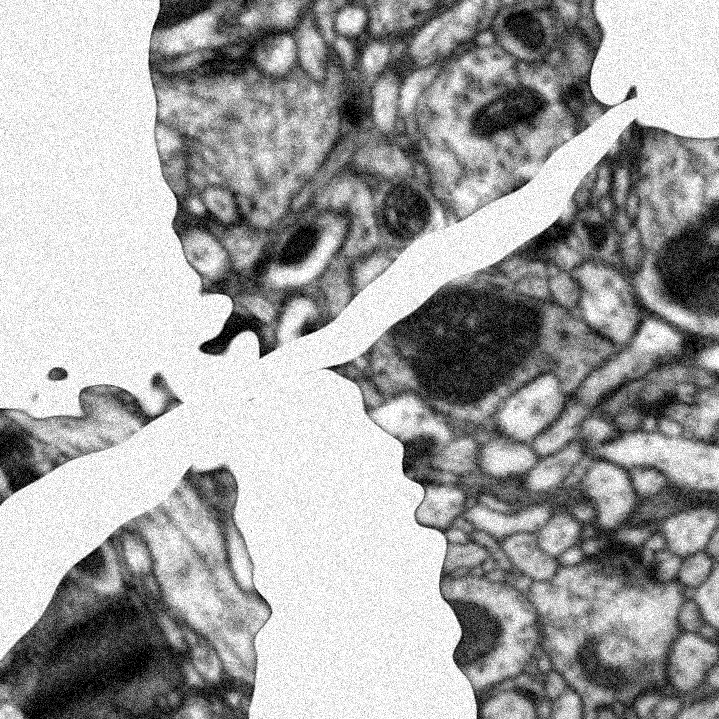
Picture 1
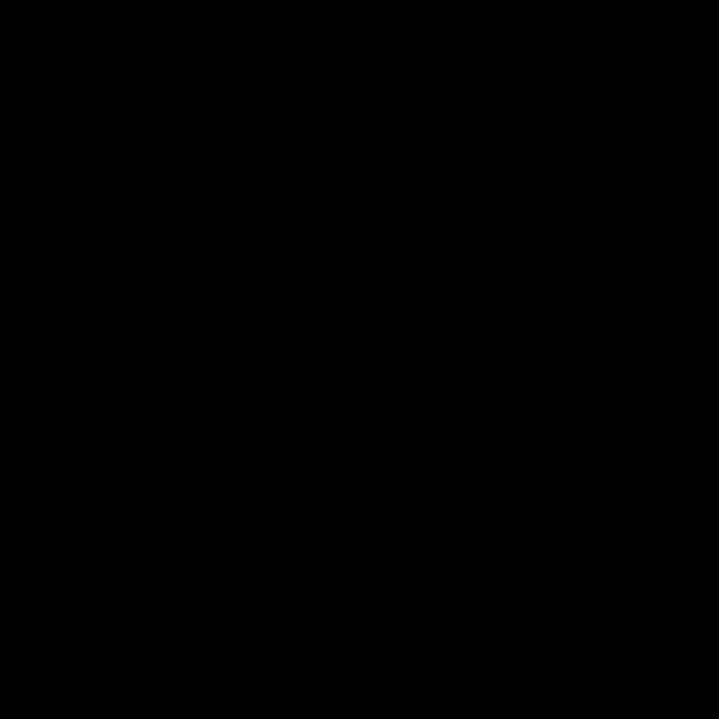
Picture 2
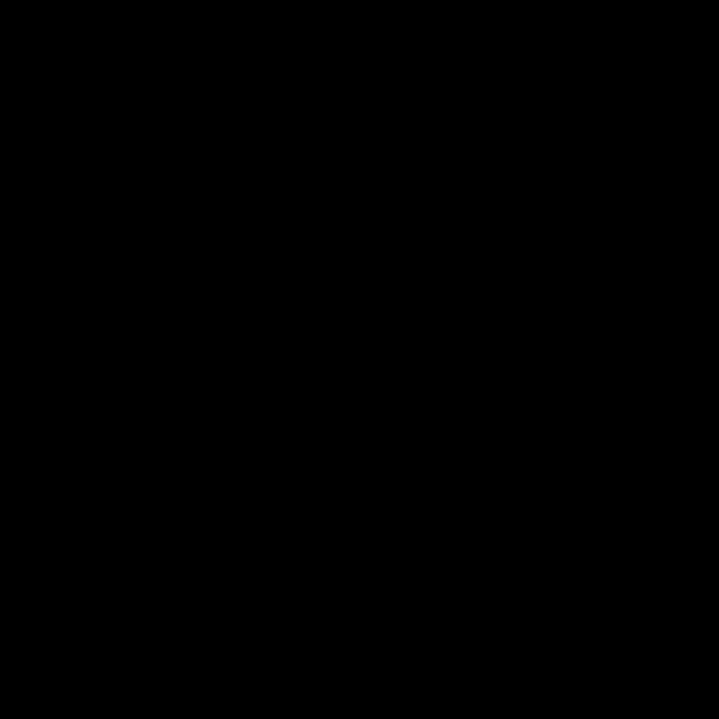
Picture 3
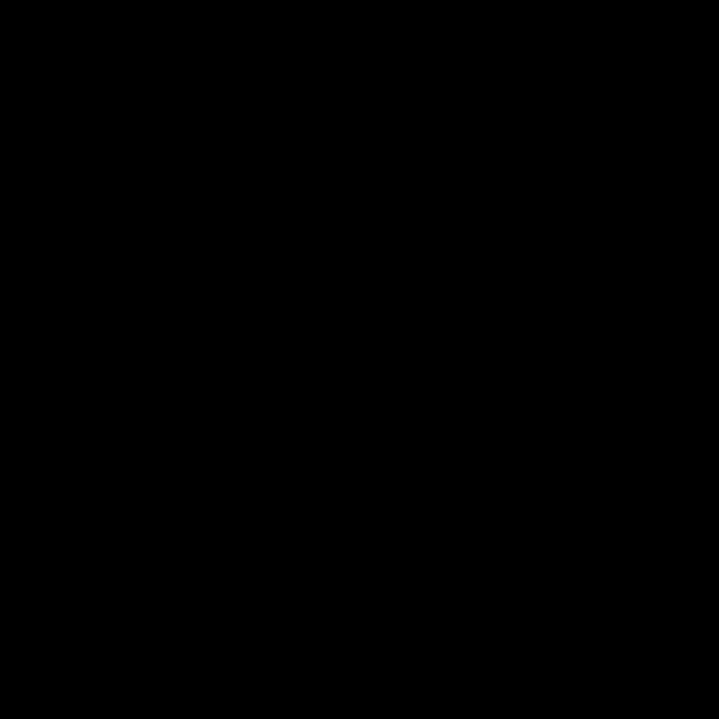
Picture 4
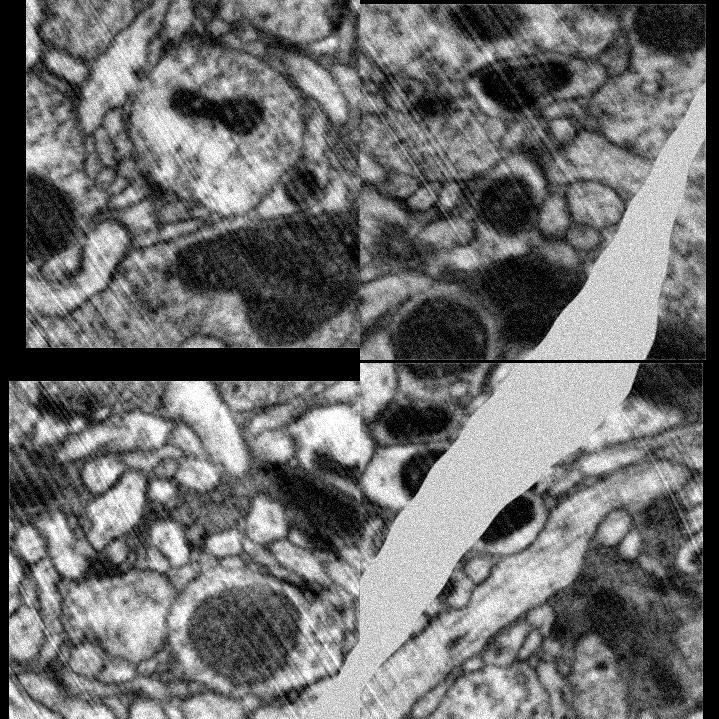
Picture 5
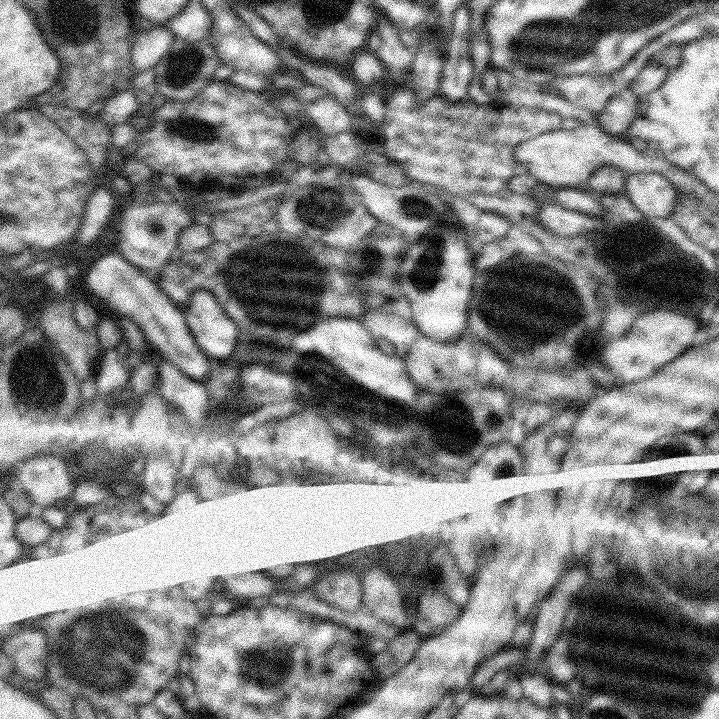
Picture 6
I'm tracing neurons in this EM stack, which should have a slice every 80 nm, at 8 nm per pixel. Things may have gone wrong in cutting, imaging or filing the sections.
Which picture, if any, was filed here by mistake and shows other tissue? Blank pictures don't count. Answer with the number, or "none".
none

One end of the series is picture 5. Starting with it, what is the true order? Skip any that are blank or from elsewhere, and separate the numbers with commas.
5, 1, 6

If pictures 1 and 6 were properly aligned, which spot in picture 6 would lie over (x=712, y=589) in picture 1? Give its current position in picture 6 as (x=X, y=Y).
(x=12, y=543)

